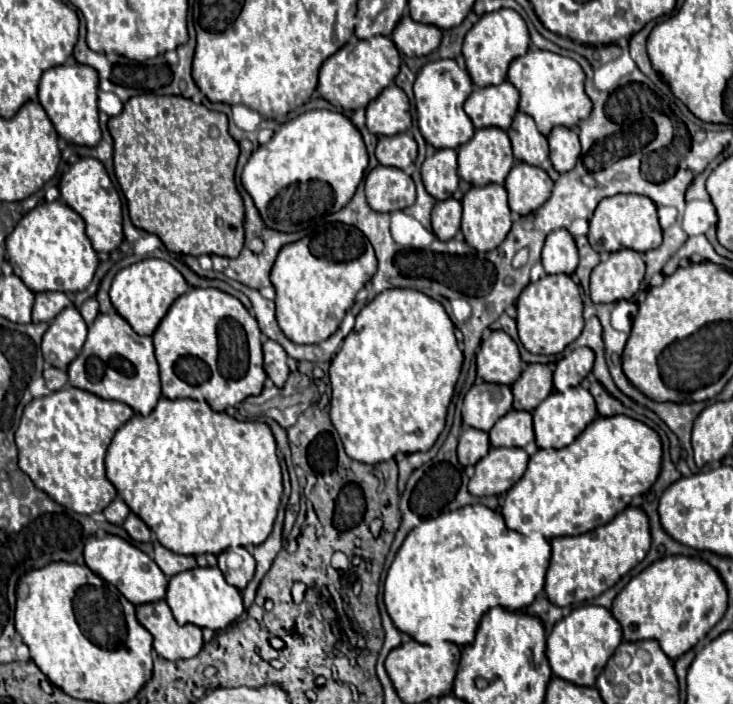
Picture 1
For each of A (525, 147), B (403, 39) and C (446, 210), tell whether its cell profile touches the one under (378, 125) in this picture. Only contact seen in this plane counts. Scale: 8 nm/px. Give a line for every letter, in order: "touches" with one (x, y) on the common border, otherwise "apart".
A: apart
B: apart
C: apart

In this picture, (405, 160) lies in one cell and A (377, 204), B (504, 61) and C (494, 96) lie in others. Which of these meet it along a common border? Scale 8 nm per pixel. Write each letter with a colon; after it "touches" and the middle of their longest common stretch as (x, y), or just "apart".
A: touches (393, 166)
B: apart
C: apart

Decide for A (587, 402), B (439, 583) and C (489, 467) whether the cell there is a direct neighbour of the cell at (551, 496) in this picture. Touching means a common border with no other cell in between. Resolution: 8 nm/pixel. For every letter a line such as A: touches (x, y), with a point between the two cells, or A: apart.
A: touches (571, 442)
B: touches (520, 531)
C: touches (520, 477)

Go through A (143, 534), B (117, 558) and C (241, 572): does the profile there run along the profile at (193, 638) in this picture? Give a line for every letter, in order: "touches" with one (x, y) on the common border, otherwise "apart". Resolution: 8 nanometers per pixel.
A: apart
B: touches (149, 602)
C: apart

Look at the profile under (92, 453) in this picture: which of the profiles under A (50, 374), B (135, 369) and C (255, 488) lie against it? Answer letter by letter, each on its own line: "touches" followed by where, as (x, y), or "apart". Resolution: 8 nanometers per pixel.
A: touches (60, 389)
B: touches (103, 397)
C: touches (105, 454)

